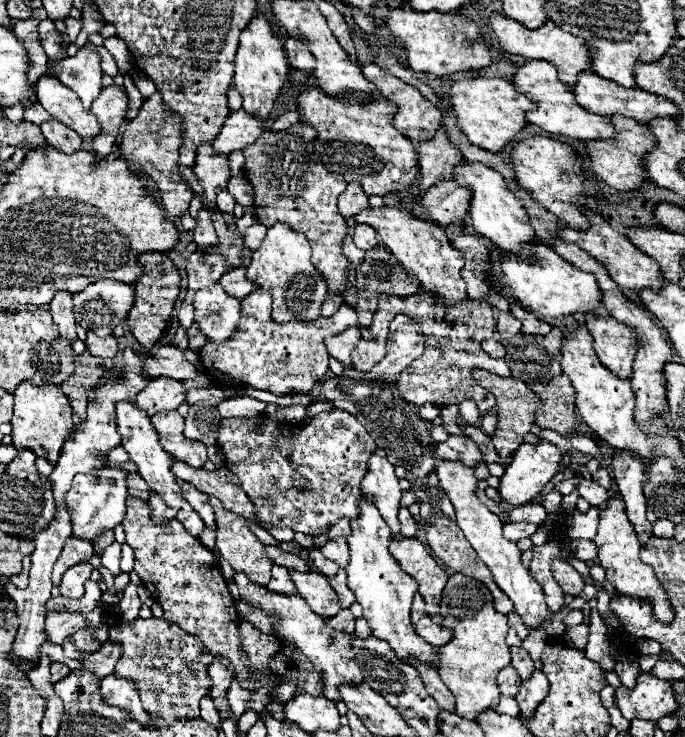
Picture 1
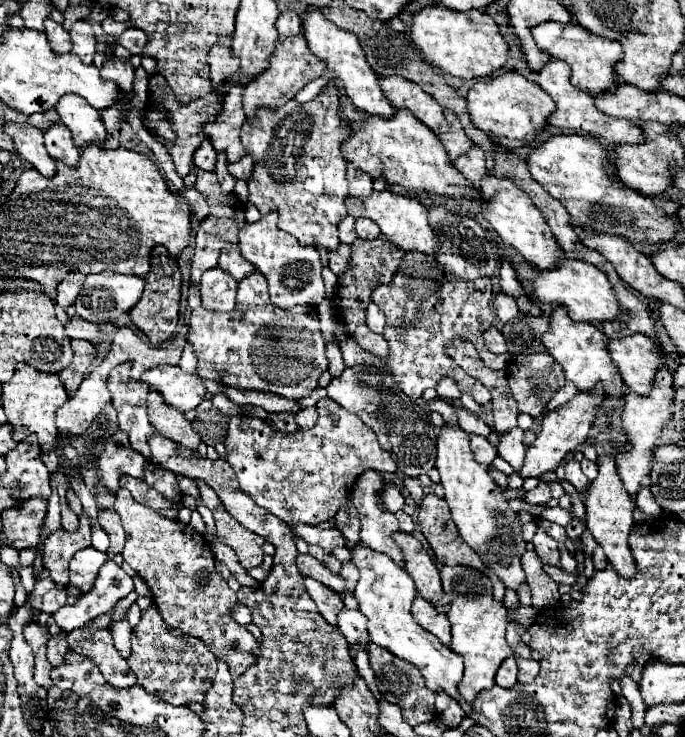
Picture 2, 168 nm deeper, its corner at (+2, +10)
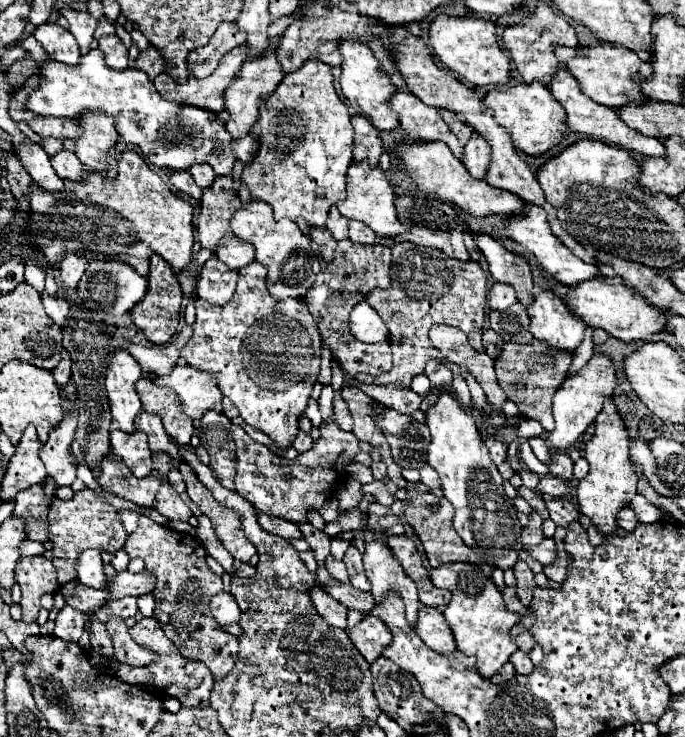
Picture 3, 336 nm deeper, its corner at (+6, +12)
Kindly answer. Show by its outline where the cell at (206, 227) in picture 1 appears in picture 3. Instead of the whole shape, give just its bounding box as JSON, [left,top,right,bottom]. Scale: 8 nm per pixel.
[170,172,202,200]

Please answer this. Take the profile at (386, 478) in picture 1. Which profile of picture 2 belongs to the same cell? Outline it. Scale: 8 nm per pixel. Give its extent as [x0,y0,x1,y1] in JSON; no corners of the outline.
[352,470,404,566]

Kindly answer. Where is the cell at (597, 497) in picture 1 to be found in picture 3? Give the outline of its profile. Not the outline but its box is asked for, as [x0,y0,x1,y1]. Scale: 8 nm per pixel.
[548,452,572,480]

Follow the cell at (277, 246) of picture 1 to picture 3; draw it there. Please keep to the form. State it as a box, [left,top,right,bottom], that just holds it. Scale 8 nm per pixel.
[230,200,320,298]

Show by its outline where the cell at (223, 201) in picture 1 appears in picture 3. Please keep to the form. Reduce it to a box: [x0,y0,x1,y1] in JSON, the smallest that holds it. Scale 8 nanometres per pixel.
[26,50,236,176]

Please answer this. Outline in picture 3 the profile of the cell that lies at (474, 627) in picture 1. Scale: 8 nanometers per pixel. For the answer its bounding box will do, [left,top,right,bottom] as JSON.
[430,562,520,678]

